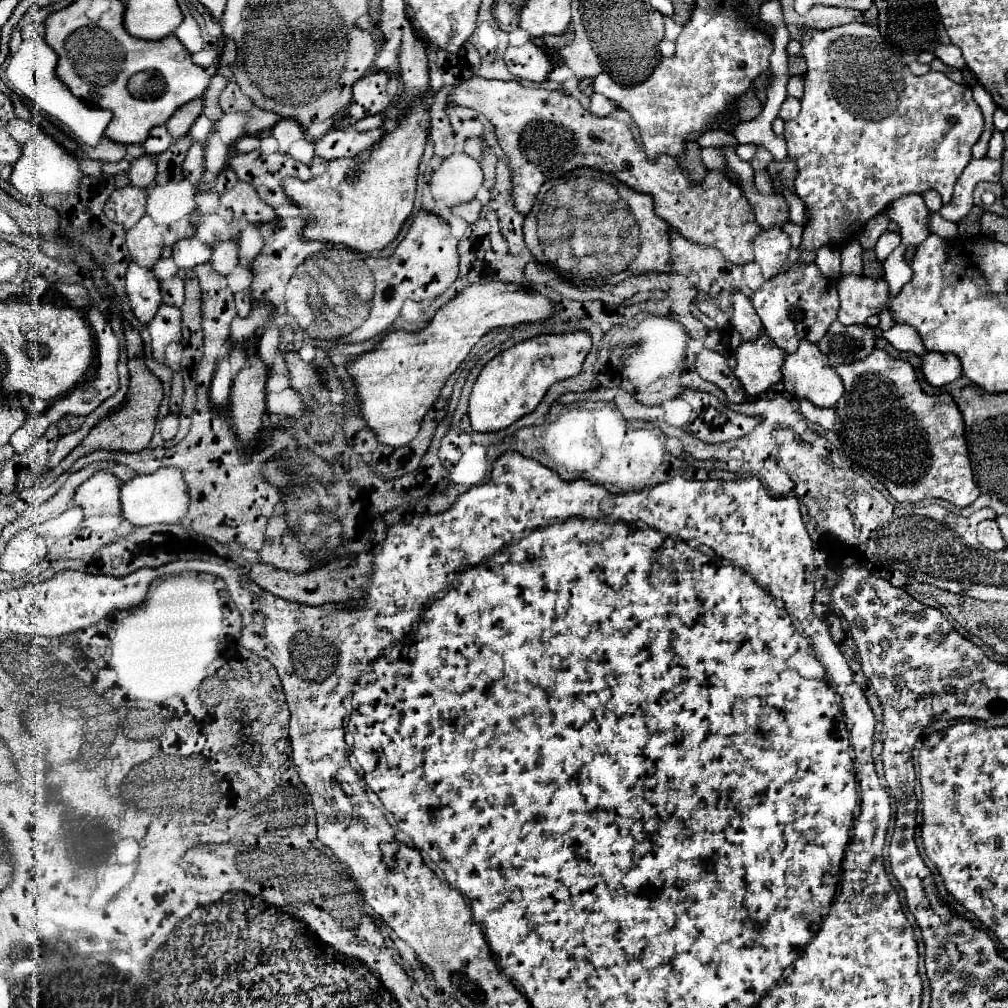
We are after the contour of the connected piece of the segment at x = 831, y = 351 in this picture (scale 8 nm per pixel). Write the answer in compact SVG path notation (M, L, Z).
M835 321L829 327L823 341L817 343L817 347L821 349L821 353L827 355L831 365L841 365L841 363L853 363L855 355L857 361L865 359L875 349L875 339L877 335L867 325L863 325L863 329L851 329Z

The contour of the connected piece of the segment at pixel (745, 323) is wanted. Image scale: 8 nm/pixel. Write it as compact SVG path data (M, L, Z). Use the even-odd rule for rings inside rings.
M733 293L733 323L743 341L755 341L763 333L763 323L743 293Z

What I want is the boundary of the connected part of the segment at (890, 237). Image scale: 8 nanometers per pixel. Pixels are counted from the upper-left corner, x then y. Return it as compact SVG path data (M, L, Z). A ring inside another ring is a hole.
M885 231L885 233L879 237L877 245L875 245L877 259L879 259L879 261L885 261L885 259L887 259L887 255L889 255L895 247L899 247L899 243L901 243L901 235L899 235L899 233Z

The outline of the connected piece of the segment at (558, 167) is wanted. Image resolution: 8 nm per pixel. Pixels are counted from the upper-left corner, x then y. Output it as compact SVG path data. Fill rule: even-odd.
M471 77L453 89L451 103L483 113L495 127L497 143L509 159L511 183L513 183L511 195L515 209L521 215L527 215L531 211L535 195L545 181L557 179L577 167L593 167L603 173L615 175L631 189L649 193L655 199L655 213L659 213L659 217L663 217L671 225L671 229L675 229L685 239L719 249L723 257L735 265L747 265L753 261L753 241L761 233L761 227L757 229L755 215L751 213L751 205L747 205L747 199L743 197L741 189L723 171L709 171L703 183L695 183L671 155L657 155L655 161L649 159L645 155L643 145L633 139L627 123L617 121L613 117L605 119L595 117L585 107L581 107L577 99L561 95L559 91L523 87L517 81L489 81L483 77Z

